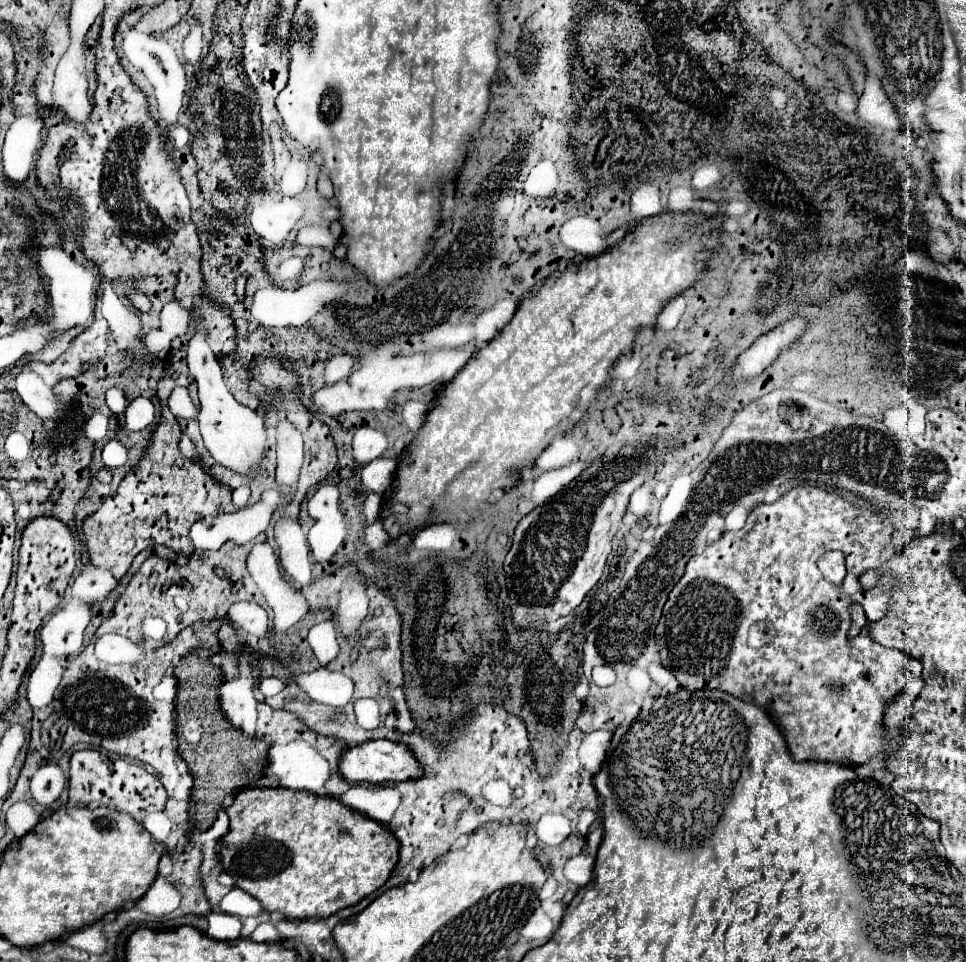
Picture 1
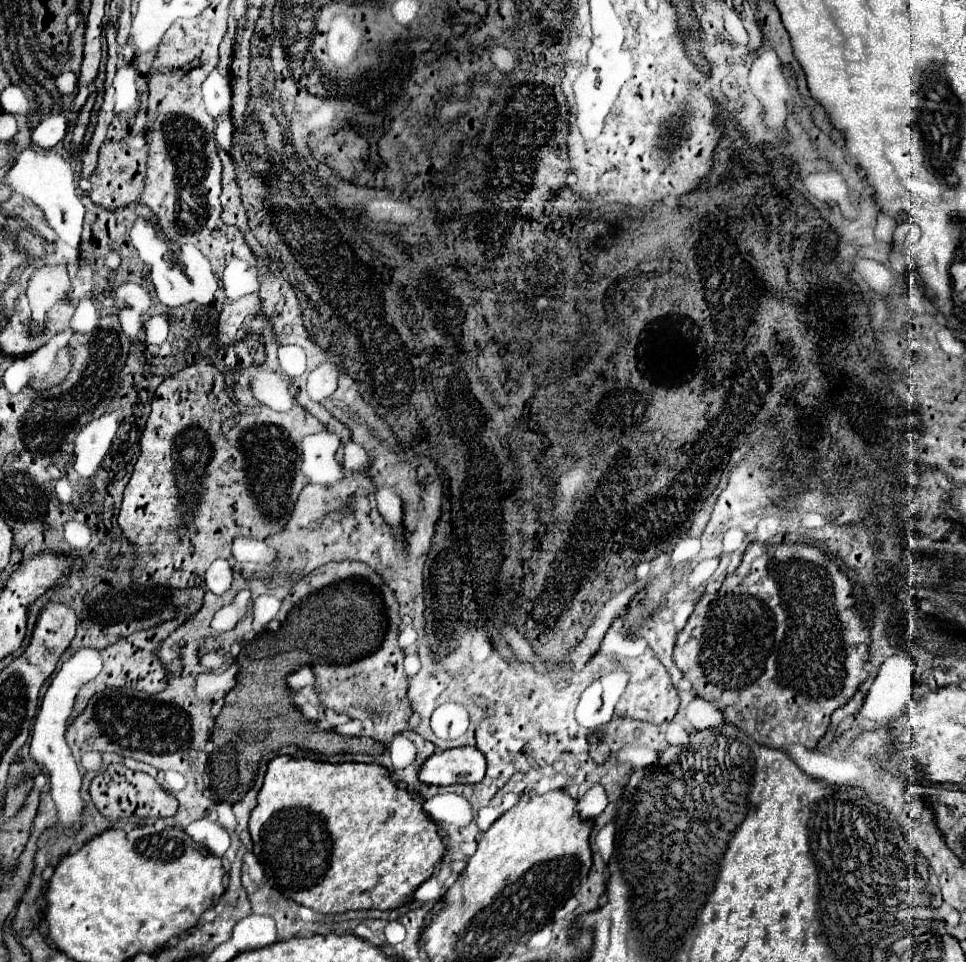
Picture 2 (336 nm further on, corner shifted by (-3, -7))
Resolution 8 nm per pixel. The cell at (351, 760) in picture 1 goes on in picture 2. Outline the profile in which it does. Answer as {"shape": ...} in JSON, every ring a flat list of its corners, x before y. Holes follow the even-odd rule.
{"shape":[[475,747,435,751,417,773,425,785,479,783,485,777,485,757]]}

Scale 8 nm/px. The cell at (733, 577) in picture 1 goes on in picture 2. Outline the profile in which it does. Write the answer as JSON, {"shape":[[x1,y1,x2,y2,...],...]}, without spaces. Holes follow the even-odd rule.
{"shape":[[753,541,745,555,741,565,729,573,721,585,721,589,715,595,703,595,691,617,687,619,687,625,681,629,677,643,675,643,675,653,673,653,673,661,679,667,679,671,683,671,683,675,691,681,695,693,709,701,715,703,723,717,729,723,735,723,739,729,743,729,743,733,747,733,749,737,753,737,759,745,765,745,769,749,779,749,779,751,787,751,789,745,797,743,803,745,805,749,815,749,817,741,825,735,827,725,829,725,829,717,835,709,843,707,845,703,849,703,849,699,857,693,859,685,869,677,867,671,867,659,869,659,869,623,859,615,859,611,855,609,855,595,853,595,853,583,849,581,845,569,827,557,825,551,817,549,815,545,807,545,807,543,779,543,779,545,769,545,769,543,761,543,761,541]]}

